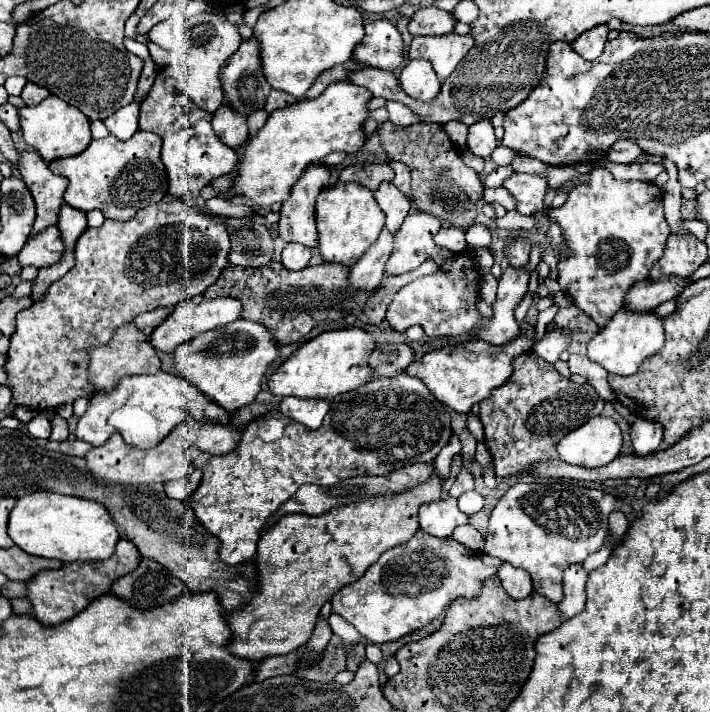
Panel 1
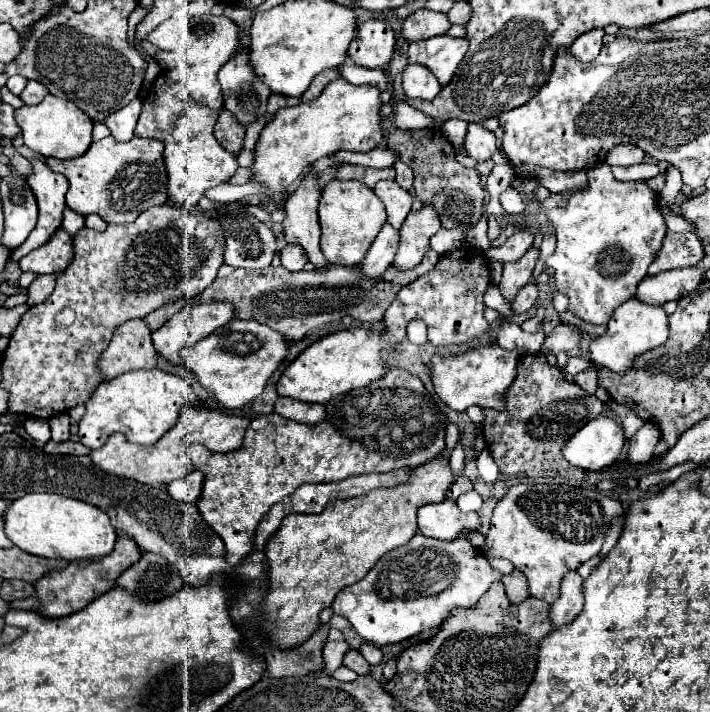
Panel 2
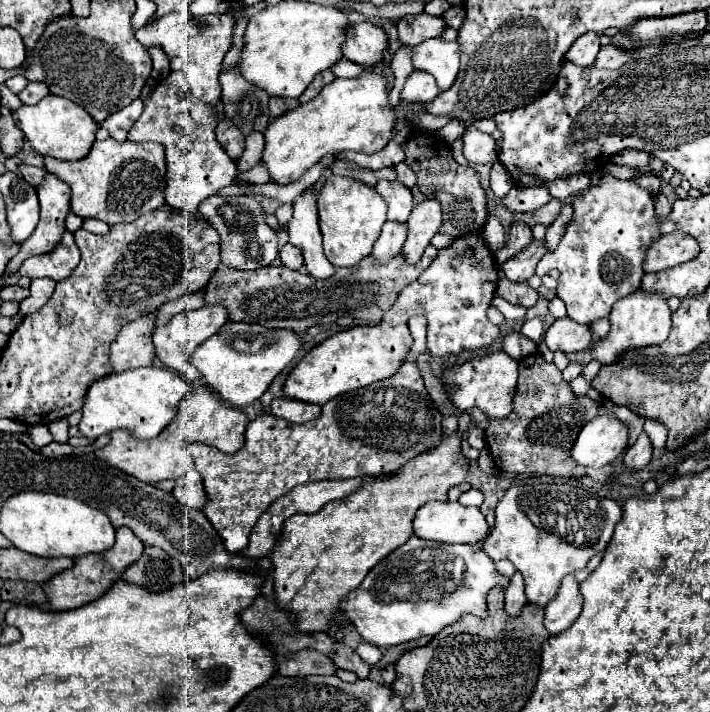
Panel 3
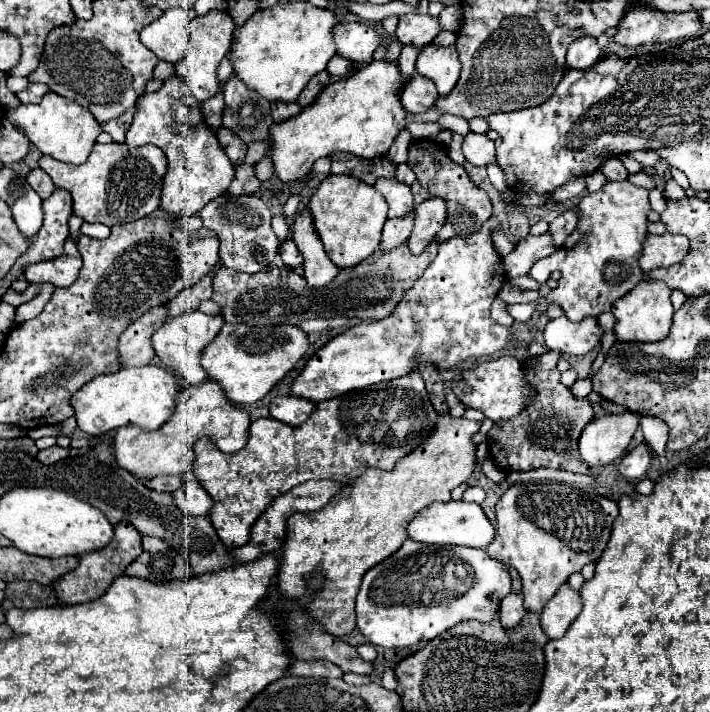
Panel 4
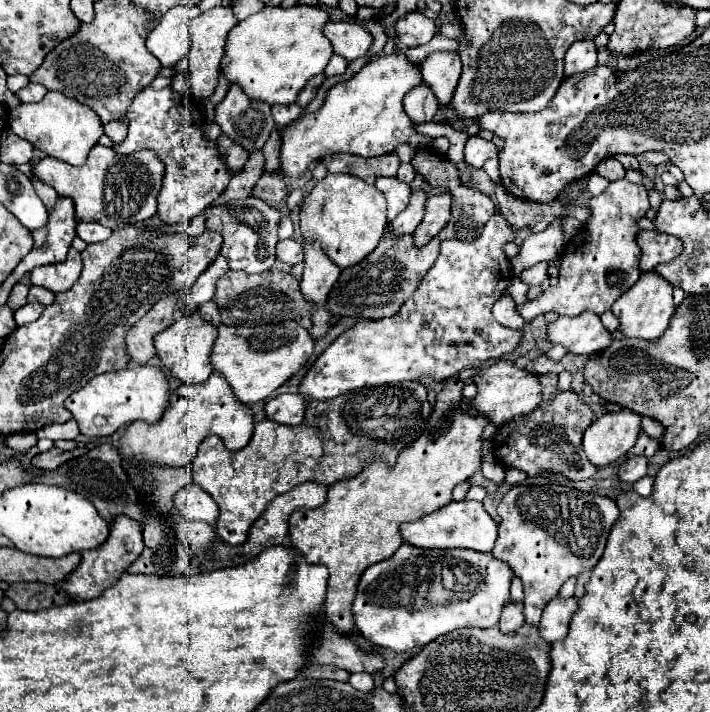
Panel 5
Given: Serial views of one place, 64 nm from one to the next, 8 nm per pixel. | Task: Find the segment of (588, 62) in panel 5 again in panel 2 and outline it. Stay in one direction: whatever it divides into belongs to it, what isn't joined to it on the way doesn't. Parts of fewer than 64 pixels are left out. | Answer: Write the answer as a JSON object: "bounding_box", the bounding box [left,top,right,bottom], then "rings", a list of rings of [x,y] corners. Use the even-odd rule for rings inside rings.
{"bounding_box":[568,30,604,62],"rings":[[[590,30],[582,36],[578,36],[578,40],[568,48],[578,60],[582,62],[592,62],[602,48],[602,38],[604,38],[604,30]]]}

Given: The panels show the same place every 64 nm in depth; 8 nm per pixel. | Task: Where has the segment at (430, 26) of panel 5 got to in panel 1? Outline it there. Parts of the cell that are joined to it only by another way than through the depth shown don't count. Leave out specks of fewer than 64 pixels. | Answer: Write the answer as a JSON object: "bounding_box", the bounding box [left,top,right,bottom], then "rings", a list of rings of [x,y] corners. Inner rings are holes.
{"bounding_box":[408,6,456,36],"rings":[[[426,6],[426,8],[420,8],[416,16],[412,16],[408,30],[410,34],[420,34],[420,36],[426,36],[426,34],[442,36],[442,34],[454,32],[454,26],[456,26],[456,18],[450,12],[444,12],[436,6]]]}

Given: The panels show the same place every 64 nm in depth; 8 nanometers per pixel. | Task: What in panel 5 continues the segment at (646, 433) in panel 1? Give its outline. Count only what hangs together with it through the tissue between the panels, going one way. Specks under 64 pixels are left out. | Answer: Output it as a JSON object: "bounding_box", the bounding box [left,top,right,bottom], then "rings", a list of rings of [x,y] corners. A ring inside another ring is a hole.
{"bounding_box":[618,456,648,484],"rings":[[[632,456],[628,460],[624,460],[618,468],[618,476],[622,482],[630,482],[634,484],[636,480],[640,480],[642,476],[646,476],[646,468],[648,468],[648,460],[646,456]]]}

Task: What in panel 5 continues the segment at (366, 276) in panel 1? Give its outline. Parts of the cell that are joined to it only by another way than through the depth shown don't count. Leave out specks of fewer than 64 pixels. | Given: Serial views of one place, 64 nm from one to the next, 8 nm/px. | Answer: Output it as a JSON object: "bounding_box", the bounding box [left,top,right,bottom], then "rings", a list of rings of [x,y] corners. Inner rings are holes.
{"bounding_box":[388,192,426,236],"rings":[[[412,192],[412,200],[404,212],[400,212],[392,222],[388,222],[388,234],[392,236],[406,236],[416,230],[424,216],[424,202],[426,196],[424,192]]]}

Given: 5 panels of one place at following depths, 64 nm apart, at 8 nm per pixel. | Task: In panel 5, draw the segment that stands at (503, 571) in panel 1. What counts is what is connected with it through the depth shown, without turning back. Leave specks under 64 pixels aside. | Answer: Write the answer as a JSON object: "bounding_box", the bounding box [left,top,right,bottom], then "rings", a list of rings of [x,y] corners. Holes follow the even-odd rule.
{"bounding_box":[500,600,524,634],"rings":[[[508,600],[502,608],[502,614],[500,614],[500,630],[504,634],[510,634],[514,630],[518,630],[522,624],[524,624],[524,612],[522,612],[522,602],[514,602],[514,600]]]}

